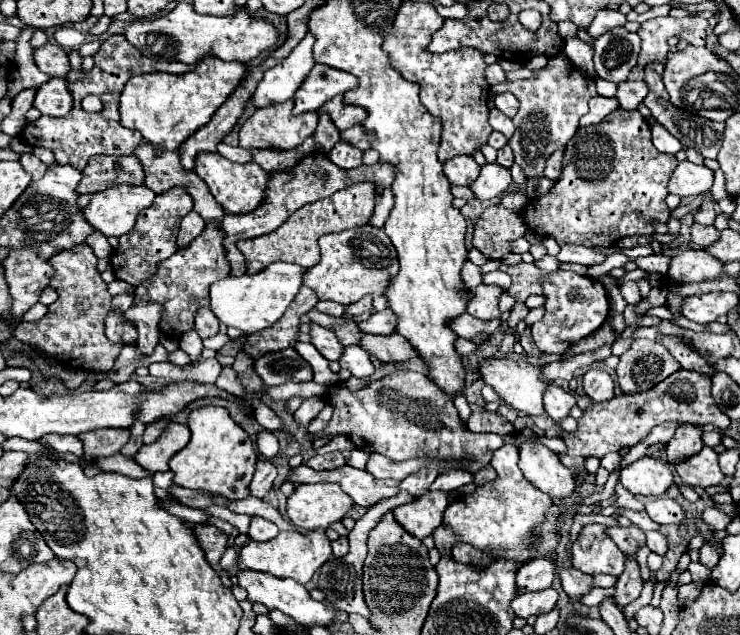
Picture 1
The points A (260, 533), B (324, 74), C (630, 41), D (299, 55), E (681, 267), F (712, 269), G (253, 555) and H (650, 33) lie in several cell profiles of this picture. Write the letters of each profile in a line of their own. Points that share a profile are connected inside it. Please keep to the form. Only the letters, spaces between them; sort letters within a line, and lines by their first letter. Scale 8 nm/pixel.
A
B
C
D
E F
G
H

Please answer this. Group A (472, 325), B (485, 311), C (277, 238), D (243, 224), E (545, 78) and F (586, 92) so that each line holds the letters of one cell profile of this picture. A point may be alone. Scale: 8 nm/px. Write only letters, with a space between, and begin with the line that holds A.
A
B
C
D
E F

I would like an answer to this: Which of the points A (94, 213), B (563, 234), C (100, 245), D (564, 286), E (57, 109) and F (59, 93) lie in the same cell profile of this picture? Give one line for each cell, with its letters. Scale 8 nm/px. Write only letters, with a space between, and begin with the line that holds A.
A
B
C
D
E F

